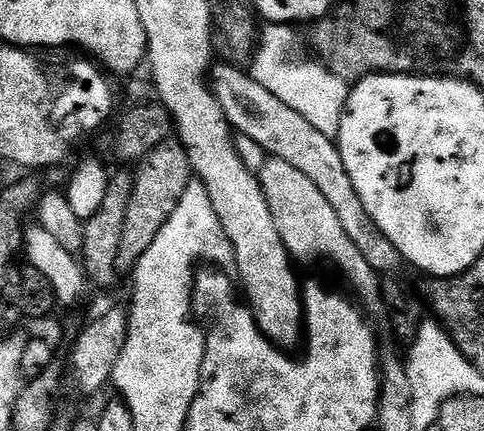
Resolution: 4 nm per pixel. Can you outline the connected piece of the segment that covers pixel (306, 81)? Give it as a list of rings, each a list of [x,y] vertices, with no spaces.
[[[266,24],[261,27],[256,43],[257,53],[274,55],[252,67],[254,78],[264,84],[264,88],[268,88],[276,100],[284,100],[288,108],[300,112],[300,116],[304,116],[304,120],[308,120],[316,132],[324,132],[324,136],[337,139],[351,87],[317,60],[301,62],[298,58],[290,58],[294,50],[294,34],[290,30],[293,29],[286,24]]]

